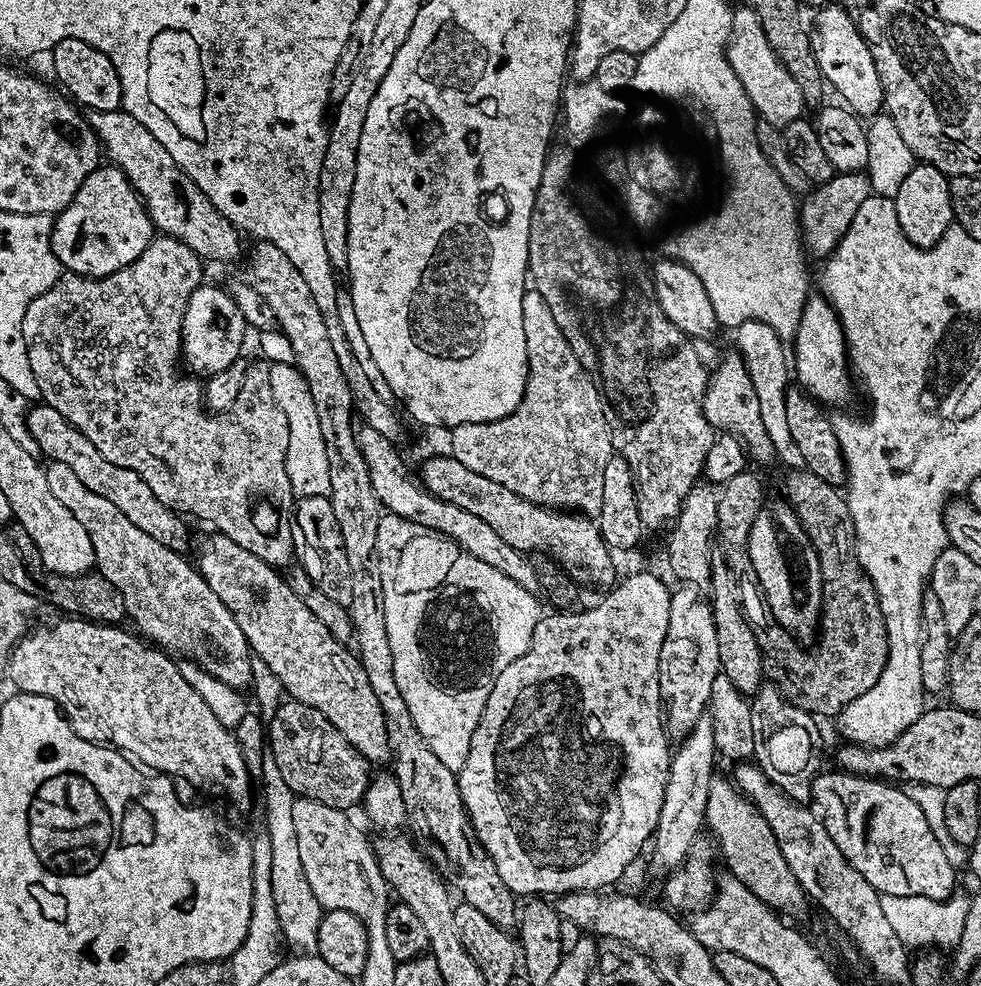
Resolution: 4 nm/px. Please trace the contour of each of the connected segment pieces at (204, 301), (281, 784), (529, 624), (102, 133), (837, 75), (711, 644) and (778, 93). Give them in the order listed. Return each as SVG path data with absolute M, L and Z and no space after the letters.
M208 282L201 283L190 294L184 311L184 321L180 331L180 350L183 363L189 364L196 372L212 376L218 370L226 370L236 360L241 359L240 347L244 344L246 325L234 298L223 287L215 288Z
M264 754L260 760L260 780L264 783L264 820L268 823L266 843L270 850L270 886L274 894L274 906L278 910L280 934L285 941L293 944L293 949L308 954L318 942L318 926L322 909L306 882L302 870L301 855L298 854L297 831L294 830L293 809L297 796L286 786L282 770L274 762L271 754Z
M446 538L444 543L440 544L440 558L438 558L438 574L440 574L440 580L438 580L438 592L440 592L440 690L430 682L430 678L424 670L424 658L420 654L420 648L416 646L416 632L414 630L396 630L396 626L406 626L406 624L390 624L390 634L386 634L386 638L390 638L390 654L394 654L394 679L398 682L398 690L402 690L402 698L406 698L406 706L410 706L410 718L414 718L414 726L418 726L422 738L426 738L430 750L434 750L434 754L438 754L438 759L445 766L450 766L452 772L458 773L466 762L466 754L470 754L470 738L474 738L474 730L482 718L482 710L486 706L486 698L490 694L496 676L502 670L506 670L506 666L510 666L510 662L514 662L522 654L526 654L536 624L542 615L542 609L540 609L539 602L535 600L537 597L533 593L528 592L518 582L512 581L506 574L500 573L494 566L487 565L486 562L476 564L478 560L476 557L468 560L471 556L469 552L465 552L463 556L456 556L456 552L452 552L452 548L448 548L451 542L452 540Z
M117 110L89 111L86 119L100 139L103 155L107 159L109 156L112 159L109 161L124 171L139 194L157 233L181 240L205 261L241 259L241 233L214 207L210 198L198 190L195 182L176 165L174 158L170 158L170 150L166 150L166 146L162 146L162 142L158 142L158 138L154 138L154 134L150 134L142 122L138 122L138 118L126 111Z
M828 2L824 7L815 13L816 29L811 29L812 49L816 55L816 61L820 67L825 81L841 96L839 99L843 101L847 107L851 108L857 116L861 118L872 118L884 108L884 87L880 81L878 70L874 66L874 58L868 49L868 43L865 42L863 34L860 32L855 19L847 8L840 7L839 3Z
M685 583L680 587L684 588L675 589L670 598L670 622L666 626L666 638L658 662L666 727L672 738L688 736L706 714L710 690L714 690L714 678L718 678L722 671L709 597L694 584Z
M750 6L740 9L737 7L732 13L732 35L728 37L726 55L752 105L756 108L759 119L783 130L790 122L805 115L806 101L802 94L802 86L798 86L794 74L790 74L790 70L783 65L773 50L758 14Z

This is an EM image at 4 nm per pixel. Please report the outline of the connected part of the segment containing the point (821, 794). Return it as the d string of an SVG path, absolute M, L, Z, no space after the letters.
M824 770L817 775L812 784L812 800L822 813L833 849L844 856L850 866L854 866L856 876L864 879L874 891L880 892L881 897L925 896L931 900L947 900L953 895L955 888L952 887L956 884L958 869L946 858L942 843L938 842L922 810L918 808L917 802L908 796L907 791L880 778L854 776L843 770L835 771Z

